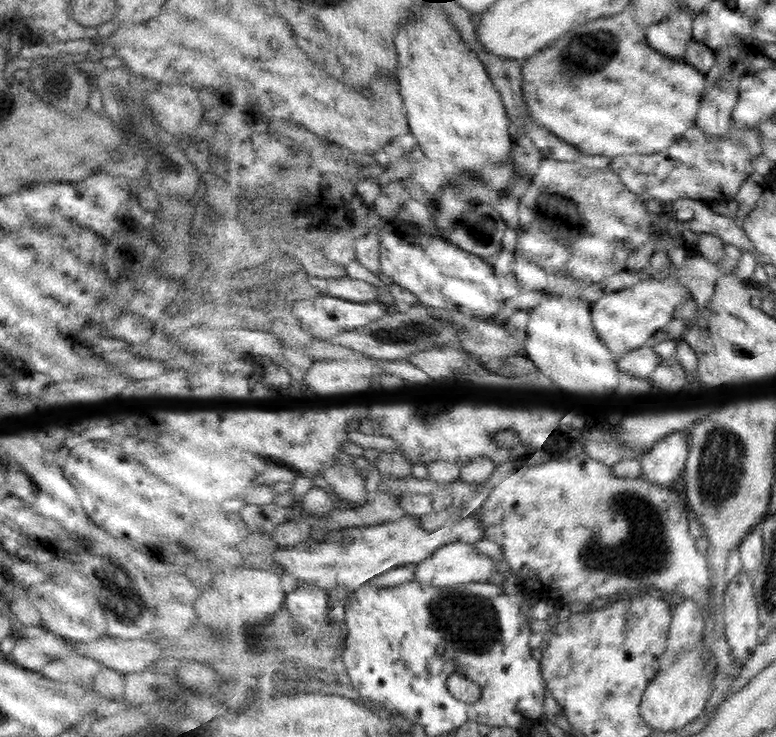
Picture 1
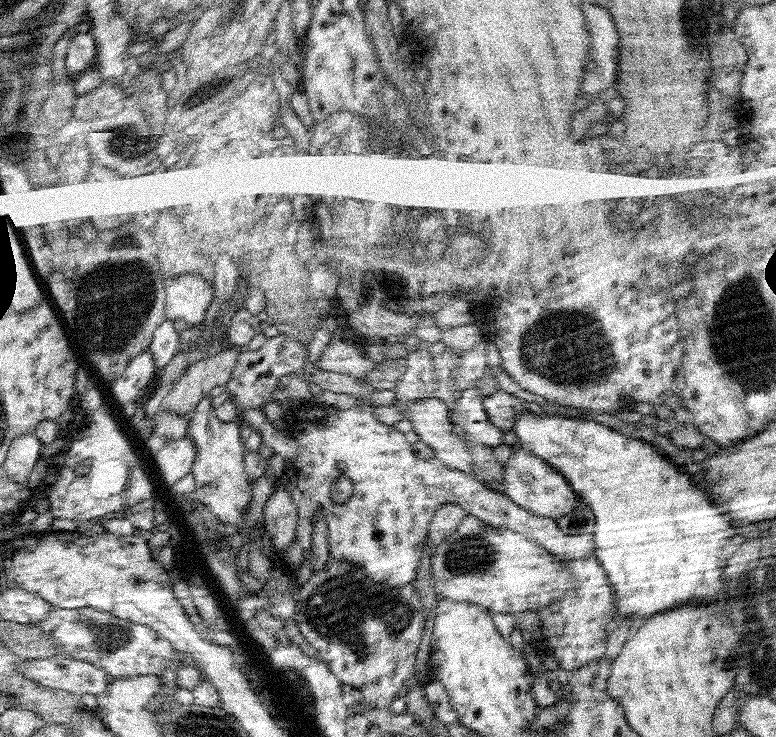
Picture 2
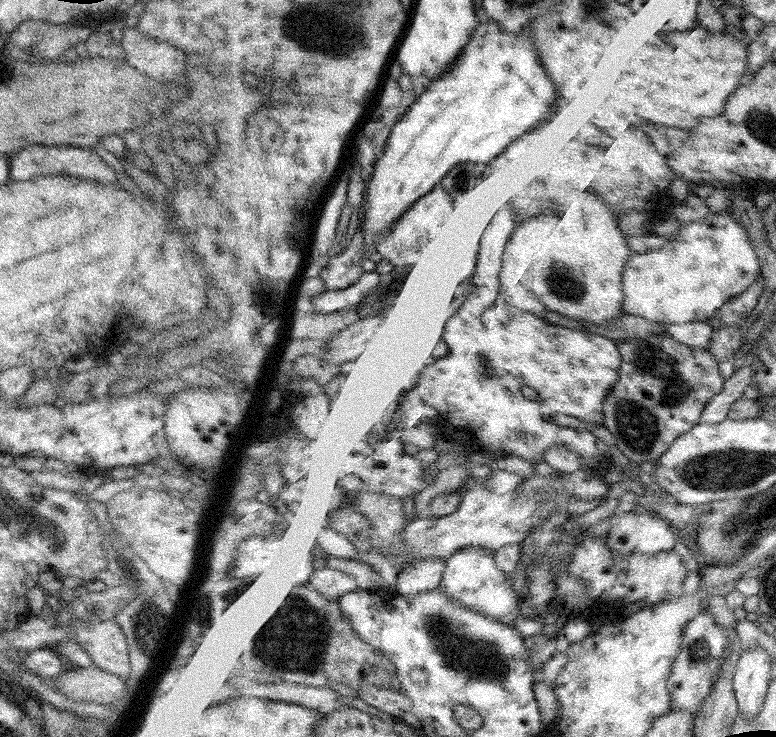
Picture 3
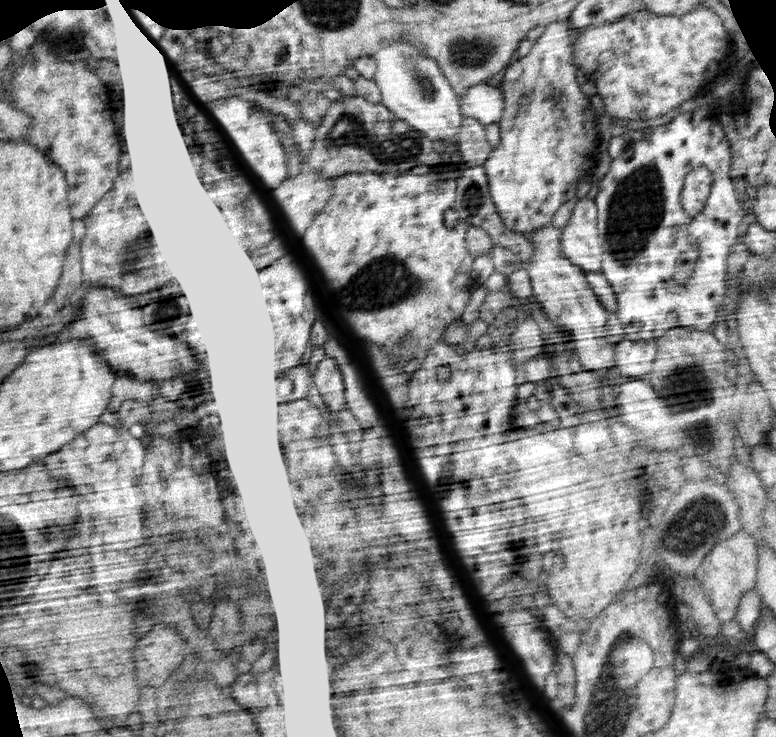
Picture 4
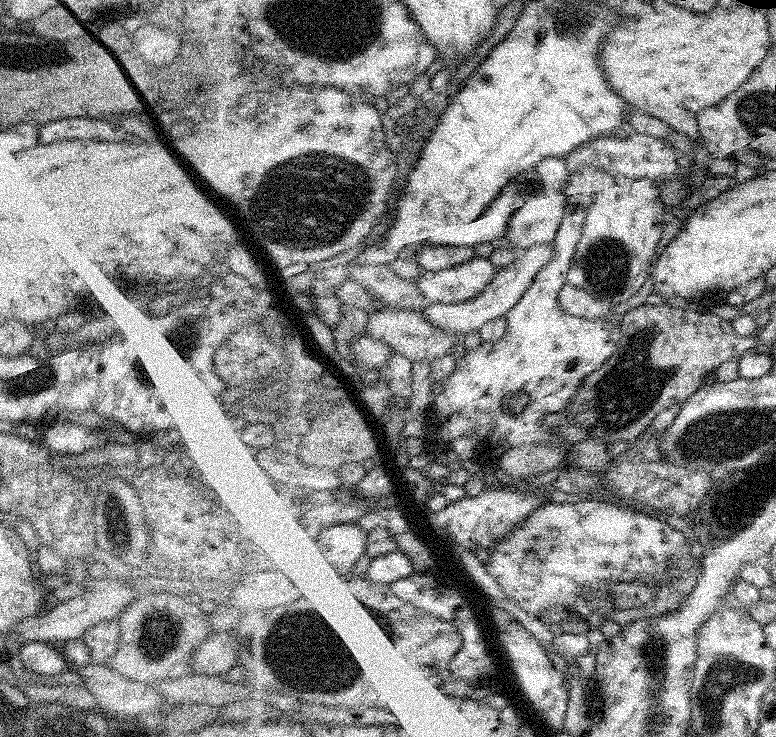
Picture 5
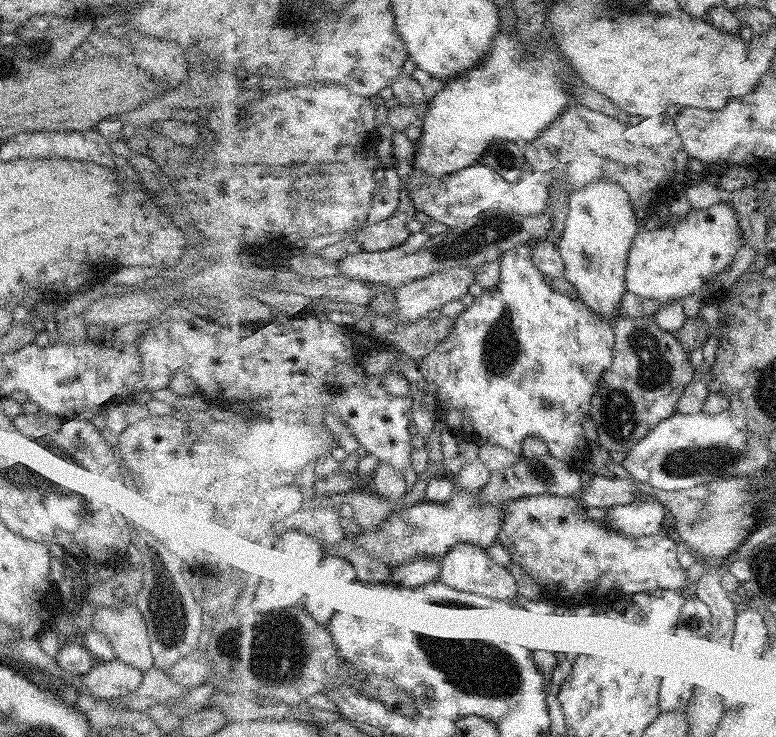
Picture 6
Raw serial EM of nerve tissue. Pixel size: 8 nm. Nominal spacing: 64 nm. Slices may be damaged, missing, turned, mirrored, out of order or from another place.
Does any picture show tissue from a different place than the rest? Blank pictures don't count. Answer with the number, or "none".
none

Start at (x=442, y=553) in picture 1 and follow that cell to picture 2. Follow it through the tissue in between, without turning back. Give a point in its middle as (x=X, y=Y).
(x=174, y=461)

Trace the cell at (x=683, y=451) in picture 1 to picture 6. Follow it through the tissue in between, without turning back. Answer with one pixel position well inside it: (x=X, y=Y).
(x=644, y=519)

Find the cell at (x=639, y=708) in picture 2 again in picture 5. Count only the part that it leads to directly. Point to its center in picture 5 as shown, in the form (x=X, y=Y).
(x=668, y=63)

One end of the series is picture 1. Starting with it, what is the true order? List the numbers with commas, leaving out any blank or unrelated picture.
1, 4, 6, 3, 2, 5

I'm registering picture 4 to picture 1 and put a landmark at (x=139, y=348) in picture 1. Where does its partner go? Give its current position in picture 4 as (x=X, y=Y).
(x=446, y=585)

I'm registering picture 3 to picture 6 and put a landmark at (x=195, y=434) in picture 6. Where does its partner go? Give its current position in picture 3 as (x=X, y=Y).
(x=177, y=506)

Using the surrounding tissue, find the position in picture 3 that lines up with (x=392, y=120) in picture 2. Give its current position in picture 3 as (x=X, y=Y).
(x=177, y=372)

